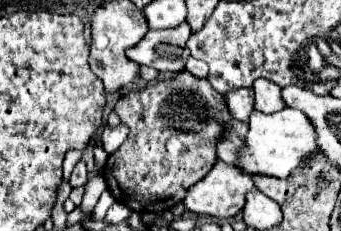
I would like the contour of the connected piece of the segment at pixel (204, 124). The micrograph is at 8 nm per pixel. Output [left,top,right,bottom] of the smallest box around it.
[105,70,231,212]

